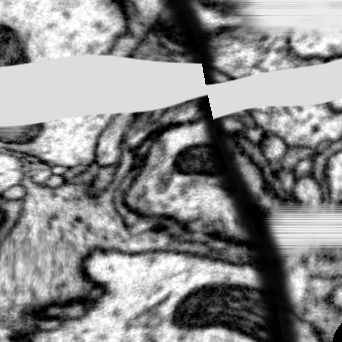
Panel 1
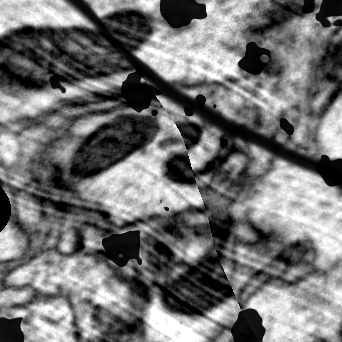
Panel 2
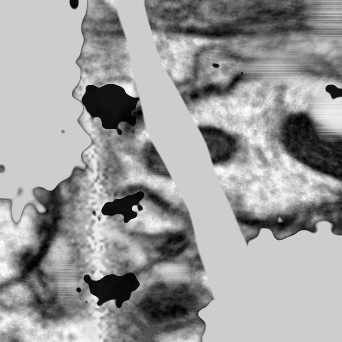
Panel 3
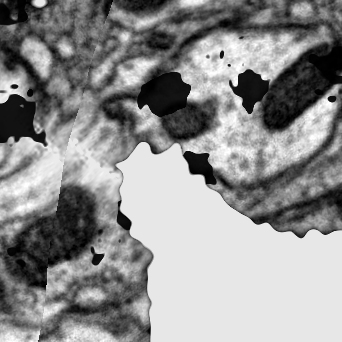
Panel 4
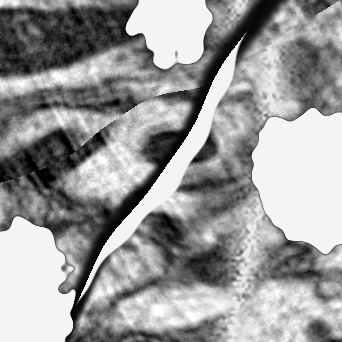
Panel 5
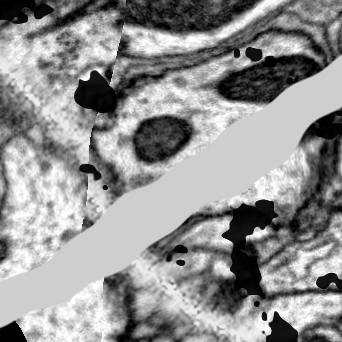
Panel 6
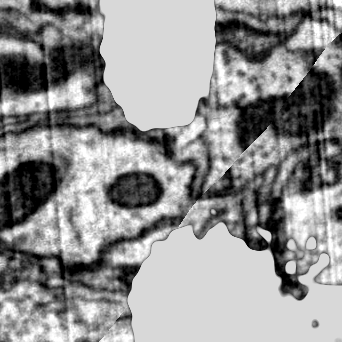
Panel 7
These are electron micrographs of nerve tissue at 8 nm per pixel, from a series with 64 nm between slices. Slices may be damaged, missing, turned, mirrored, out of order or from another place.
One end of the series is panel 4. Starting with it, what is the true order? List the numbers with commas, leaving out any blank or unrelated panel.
4, 3, 7, 6, 5, 1, 2

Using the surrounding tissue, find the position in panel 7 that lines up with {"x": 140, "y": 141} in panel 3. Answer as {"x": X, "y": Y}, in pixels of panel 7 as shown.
{"x": 156, "y": 171}

